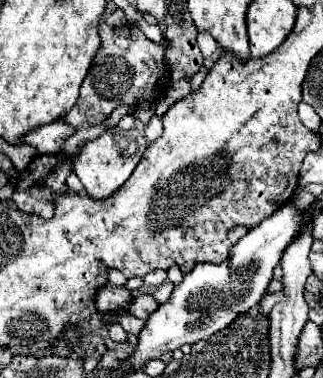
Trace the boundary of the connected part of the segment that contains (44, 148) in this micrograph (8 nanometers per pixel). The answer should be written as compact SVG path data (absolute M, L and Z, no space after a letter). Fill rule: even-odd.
M55 120L51 124L37 126L29 134L25 134L25 138L21 138L21 140L23 140L23 144L37 148L39 154L57 154L59 148L63 146L65 138L71 134L75 134L75 132L69 130L69 126Z

